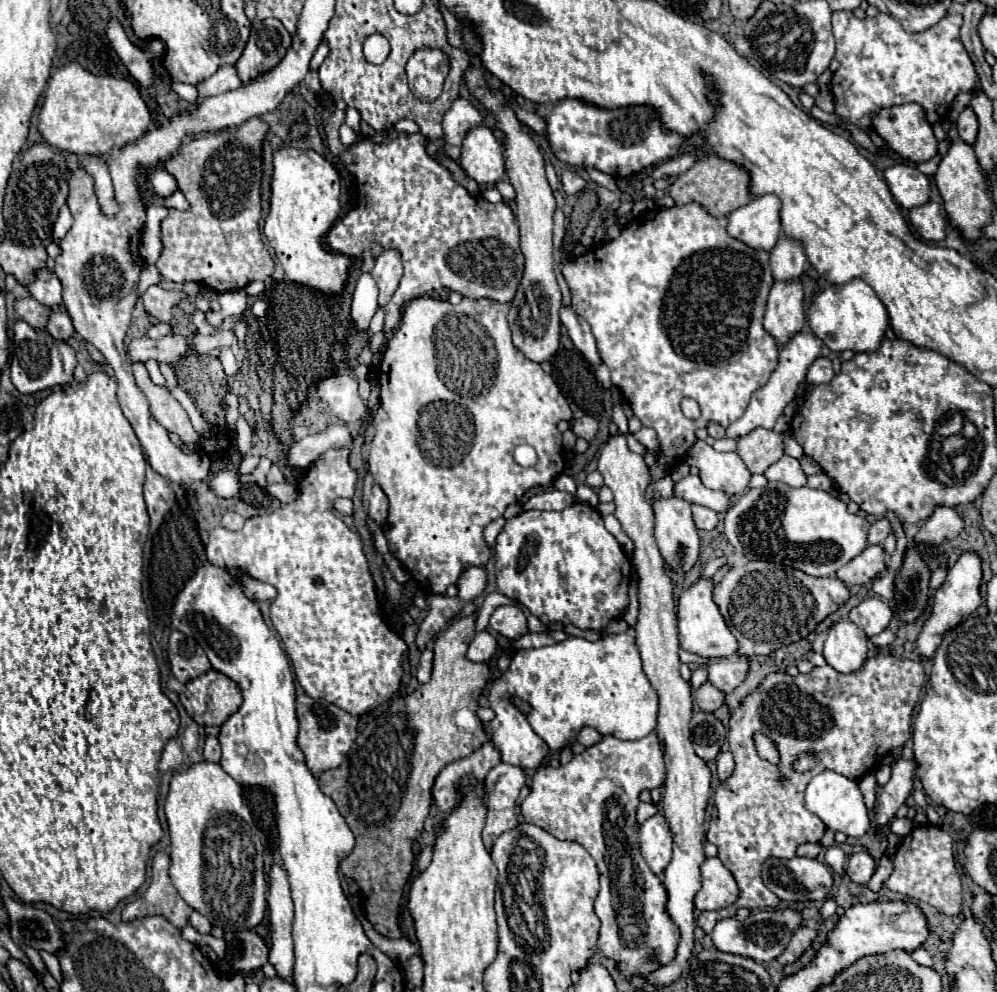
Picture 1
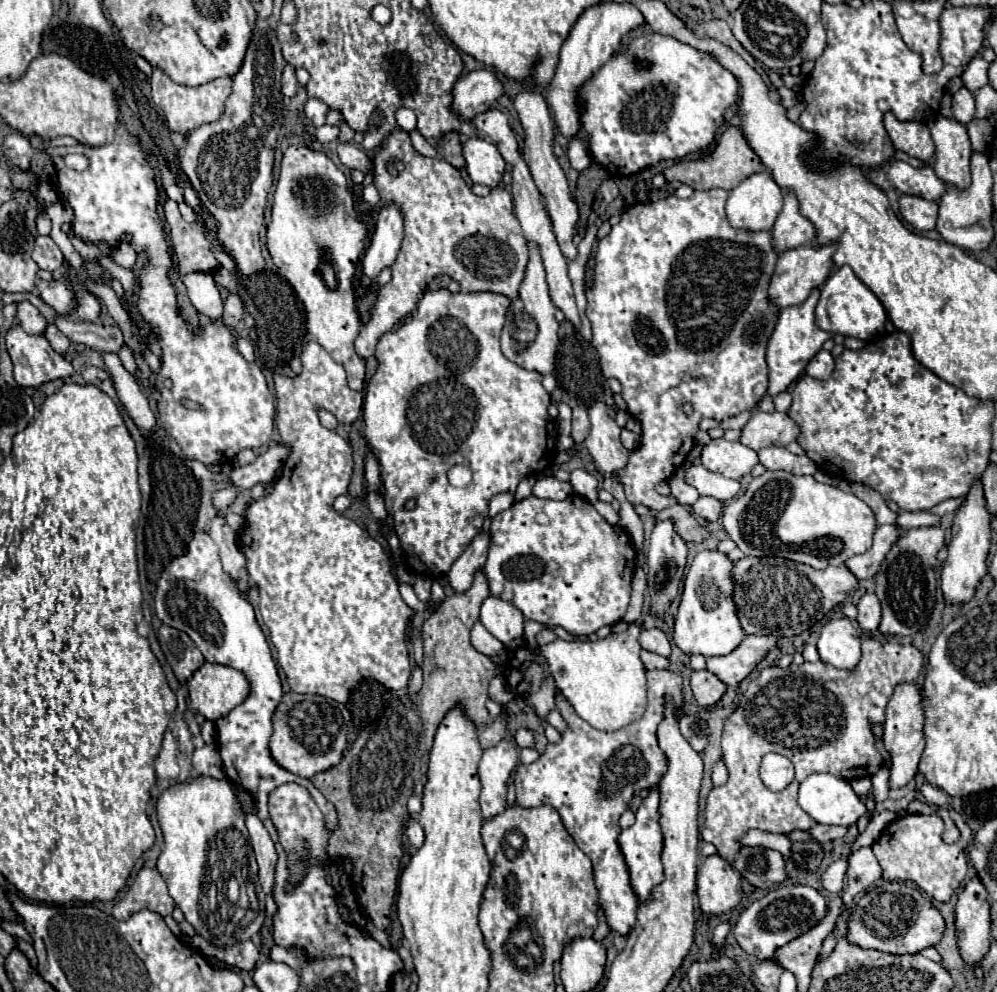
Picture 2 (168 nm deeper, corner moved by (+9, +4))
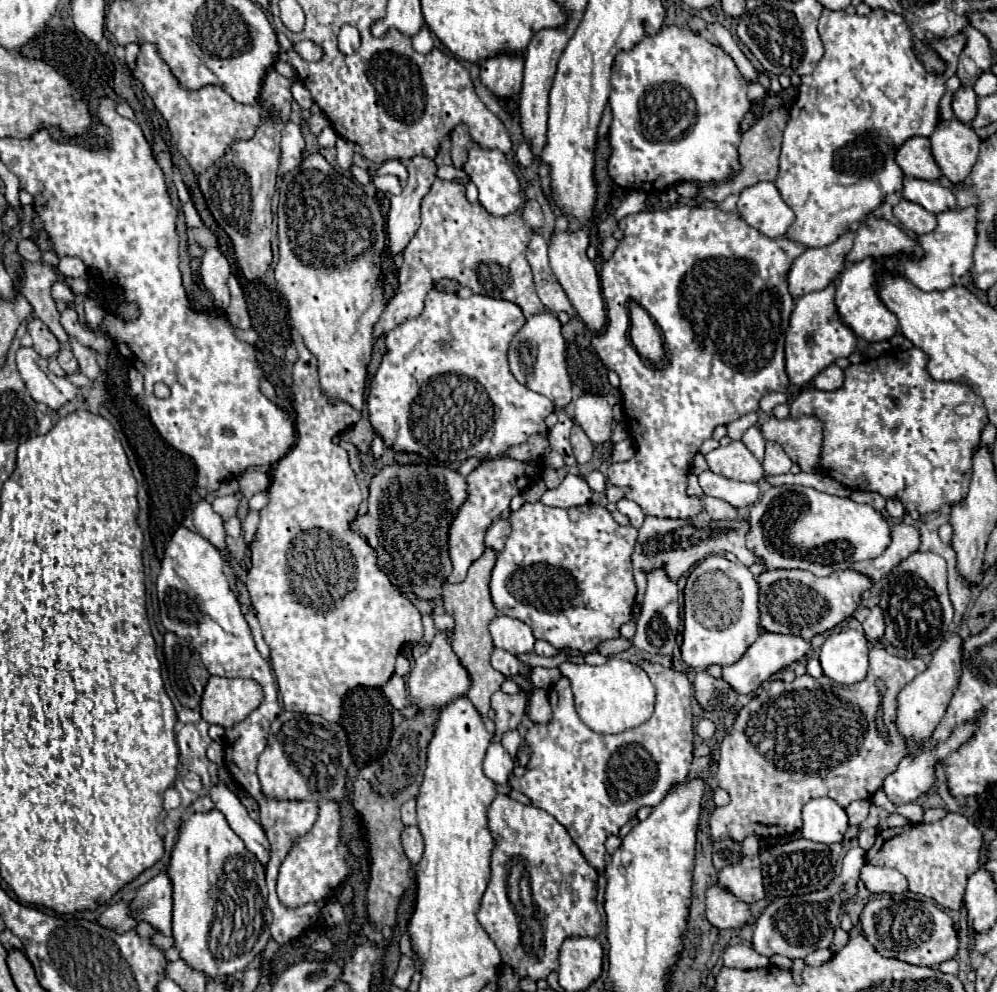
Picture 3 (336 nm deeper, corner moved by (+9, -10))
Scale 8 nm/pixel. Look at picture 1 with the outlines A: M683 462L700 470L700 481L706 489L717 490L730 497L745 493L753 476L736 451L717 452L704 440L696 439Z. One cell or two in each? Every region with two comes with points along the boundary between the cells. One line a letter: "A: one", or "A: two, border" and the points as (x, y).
A: one

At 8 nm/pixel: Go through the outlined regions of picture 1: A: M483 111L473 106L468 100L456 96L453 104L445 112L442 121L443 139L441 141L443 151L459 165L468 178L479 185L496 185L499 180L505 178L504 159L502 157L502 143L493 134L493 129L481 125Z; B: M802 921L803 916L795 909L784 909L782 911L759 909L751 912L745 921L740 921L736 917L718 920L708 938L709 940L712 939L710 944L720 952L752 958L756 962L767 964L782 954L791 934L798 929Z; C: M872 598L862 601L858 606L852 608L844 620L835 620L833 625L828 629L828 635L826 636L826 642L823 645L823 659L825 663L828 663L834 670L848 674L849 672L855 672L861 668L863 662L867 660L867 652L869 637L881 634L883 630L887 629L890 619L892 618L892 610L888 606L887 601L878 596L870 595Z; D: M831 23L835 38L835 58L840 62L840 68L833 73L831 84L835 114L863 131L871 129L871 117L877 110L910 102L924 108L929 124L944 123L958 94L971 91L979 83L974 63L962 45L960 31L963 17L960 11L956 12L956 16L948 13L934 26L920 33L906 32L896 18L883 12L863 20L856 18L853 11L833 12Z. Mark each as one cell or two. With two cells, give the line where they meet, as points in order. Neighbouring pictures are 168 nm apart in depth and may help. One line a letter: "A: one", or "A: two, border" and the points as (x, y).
A: two, border (480, 125), (471, 126), (462, 136), (460, 152), (458, 154), (459, 160)
B: one
C: two, border (845, 617), (853, 621), (868, 637)
D: one

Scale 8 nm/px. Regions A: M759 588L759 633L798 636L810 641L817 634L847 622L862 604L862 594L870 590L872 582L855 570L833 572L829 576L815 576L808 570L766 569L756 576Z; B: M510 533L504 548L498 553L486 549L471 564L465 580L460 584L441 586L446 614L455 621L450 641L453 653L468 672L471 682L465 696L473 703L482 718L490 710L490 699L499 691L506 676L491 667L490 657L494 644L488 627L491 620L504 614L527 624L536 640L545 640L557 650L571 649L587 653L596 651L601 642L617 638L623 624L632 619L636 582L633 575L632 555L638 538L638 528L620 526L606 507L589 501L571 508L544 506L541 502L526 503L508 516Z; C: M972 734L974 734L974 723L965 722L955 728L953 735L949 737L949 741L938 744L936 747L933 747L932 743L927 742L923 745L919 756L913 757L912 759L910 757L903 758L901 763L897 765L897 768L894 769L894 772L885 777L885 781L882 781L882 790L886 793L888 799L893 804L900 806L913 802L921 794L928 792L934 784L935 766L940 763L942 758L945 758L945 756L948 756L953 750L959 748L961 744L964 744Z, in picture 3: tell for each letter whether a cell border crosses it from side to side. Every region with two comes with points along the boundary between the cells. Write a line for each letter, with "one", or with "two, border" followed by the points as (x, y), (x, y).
A: one
B: two, border (497, 553), (490, 573), (488, 588), (492, 604), (498, 613)
C: one

